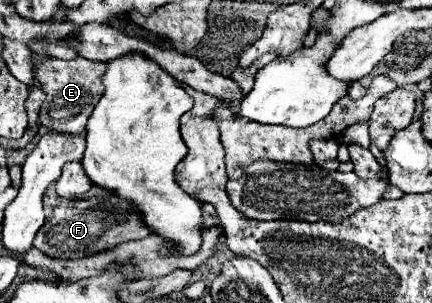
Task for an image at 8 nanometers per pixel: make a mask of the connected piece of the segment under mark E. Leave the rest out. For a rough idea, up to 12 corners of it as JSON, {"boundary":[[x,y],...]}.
{"boundary":[[47,59],[41,125],[85,133],[105,63]]}

